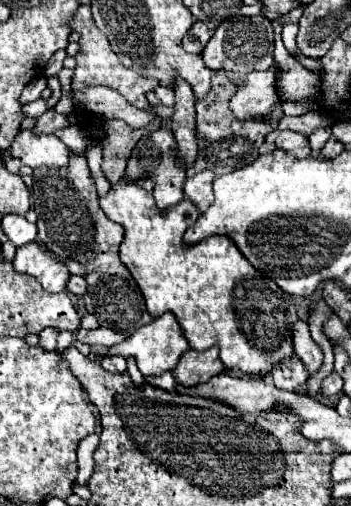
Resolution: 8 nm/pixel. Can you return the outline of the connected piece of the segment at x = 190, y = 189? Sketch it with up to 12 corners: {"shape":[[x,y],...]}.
{"shape":[[202,171],[184,183],[184,195],[204,213],[214,201],[216,175]]}

